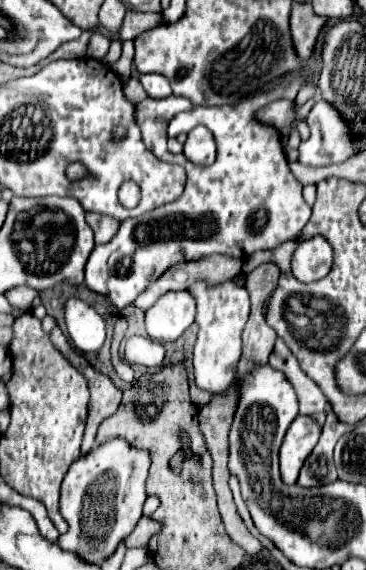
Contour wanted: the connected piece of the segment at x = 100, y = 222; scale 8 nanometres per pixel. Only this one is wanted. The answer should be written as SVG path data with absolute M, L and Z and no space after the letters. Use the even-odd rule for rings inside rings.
M87 212L87 224L91 226L91 230L95 232L95 244L105 244L109 242L119 228L119 220L111 218L111 216L103 216L97 212Z

